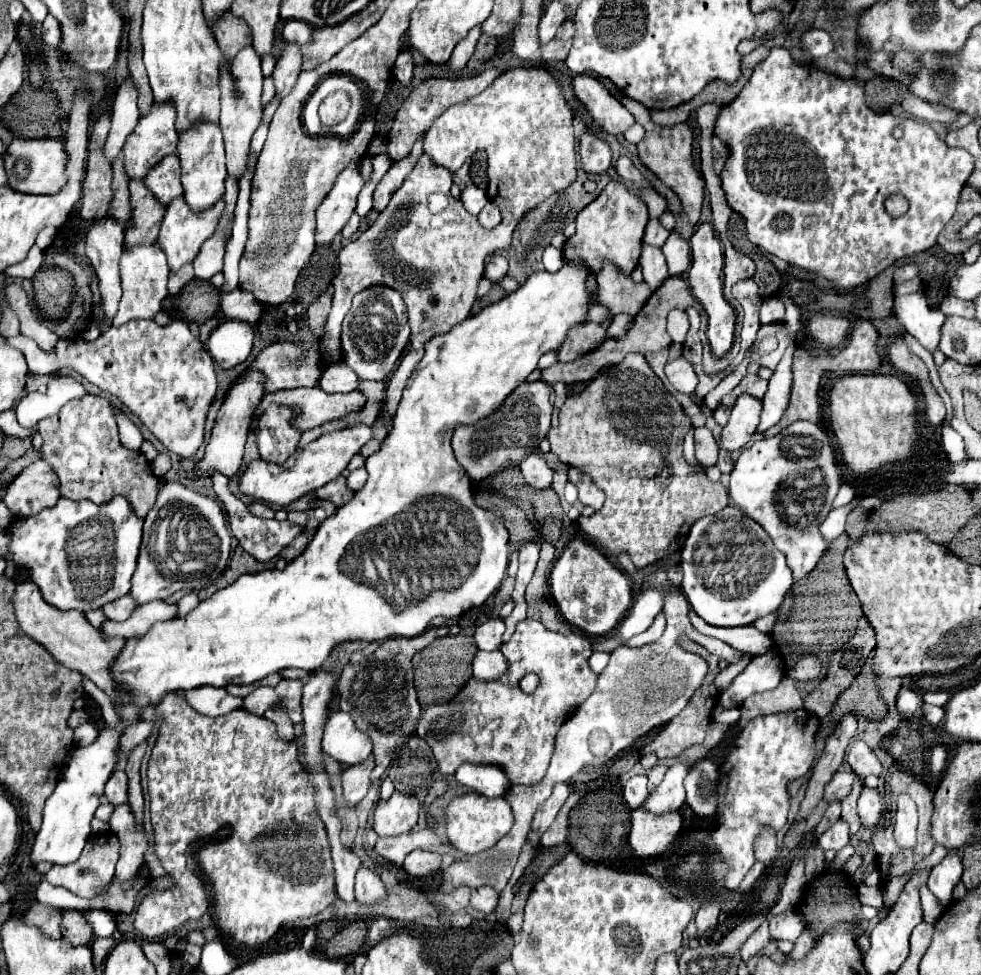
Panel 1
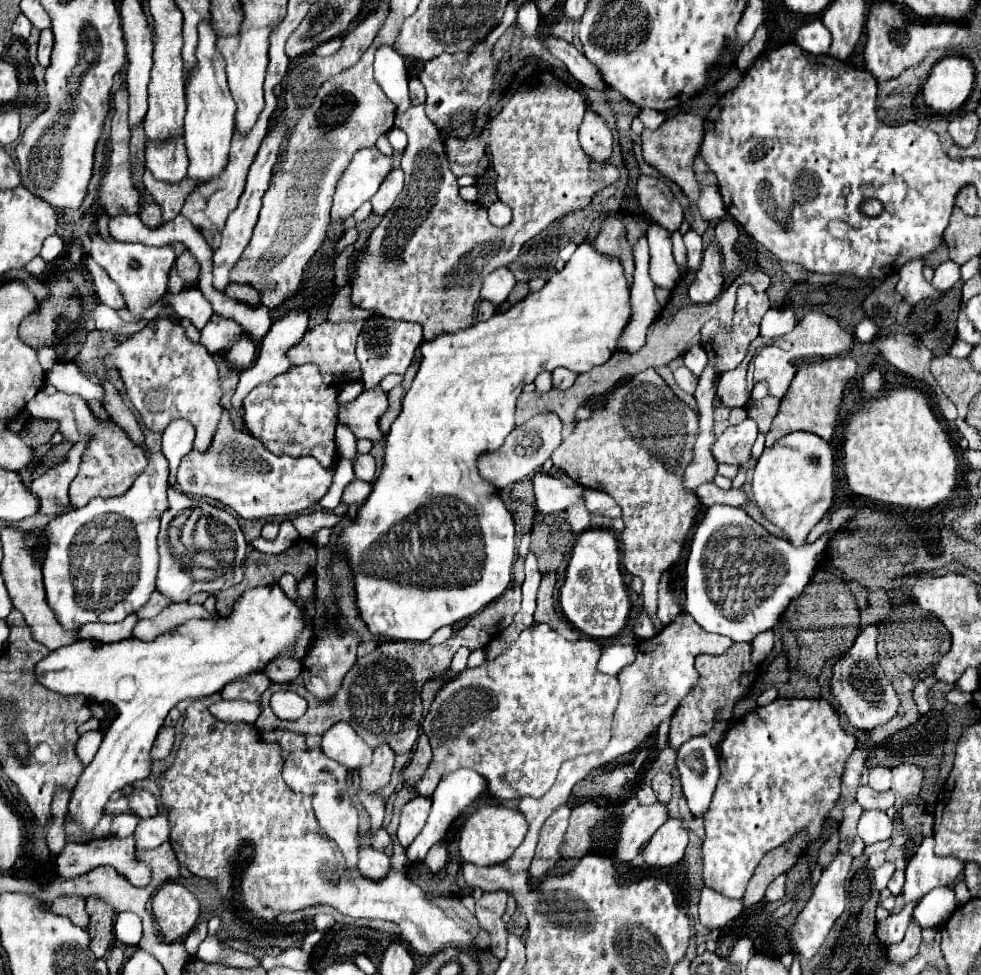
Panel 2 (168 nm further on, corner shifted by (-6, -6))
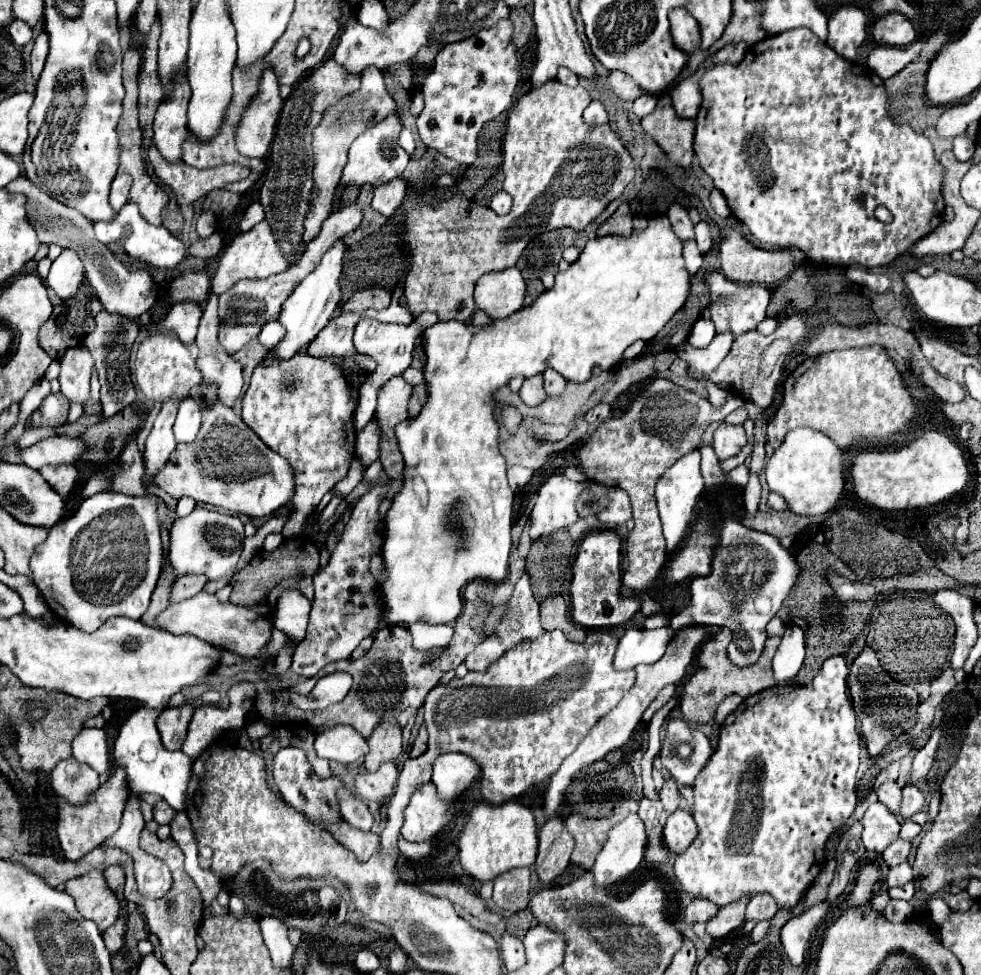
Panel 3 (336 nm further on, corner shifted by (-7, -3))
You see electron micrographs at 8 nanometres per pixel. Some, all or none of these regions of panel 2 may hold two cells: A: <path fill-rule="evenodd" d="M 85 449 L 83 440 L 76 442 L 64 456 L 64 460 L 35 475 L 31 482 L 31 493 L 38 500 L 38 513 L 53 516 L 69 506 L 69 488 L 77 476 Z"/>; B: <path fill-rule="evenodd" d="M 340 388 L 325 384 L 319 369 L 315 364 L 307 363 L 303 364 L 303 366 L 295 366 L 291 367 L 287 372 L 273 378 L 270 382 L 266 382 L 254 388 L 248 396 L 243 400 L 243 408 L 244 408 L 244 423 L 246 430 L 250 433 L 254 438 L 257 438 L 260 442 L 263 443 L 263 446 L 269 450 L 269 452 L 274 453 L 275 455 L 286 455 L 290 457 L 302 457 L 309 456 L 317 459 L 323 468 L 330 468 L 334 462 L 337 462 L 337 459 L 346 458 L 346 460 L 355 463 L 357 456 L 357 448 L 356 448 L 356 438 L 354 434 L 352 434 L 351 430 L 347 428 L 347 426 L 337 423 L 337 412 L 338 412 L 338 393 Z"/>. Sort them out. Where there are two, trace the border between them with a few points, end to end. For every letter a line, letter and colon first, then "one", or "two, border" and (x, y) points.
A: one
B: two, border (338, 424), (335, 427), (334, 433), (337, 458)

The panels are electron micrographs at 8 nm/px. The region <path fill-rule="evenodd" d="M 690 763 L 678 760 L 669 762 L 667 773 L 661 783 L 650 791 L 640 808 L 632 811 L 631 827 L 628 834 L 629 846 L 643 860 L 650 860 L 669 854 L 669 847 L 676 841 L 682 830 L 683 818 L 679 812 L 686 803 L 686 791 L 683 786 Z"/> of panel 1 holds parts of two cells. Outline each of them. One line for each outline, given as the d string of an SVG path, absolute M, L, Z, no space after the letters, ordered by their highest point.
M678 760L669 762L667 773L661 783L650 791L642 802L641 809L657 817L658 814L676 812L686 803L686 791L683 786L690 763Z
M636 808L632 811L628 834L629 846L643 860L669 854L669 847L682 830L683 818L679 811L654 815Z

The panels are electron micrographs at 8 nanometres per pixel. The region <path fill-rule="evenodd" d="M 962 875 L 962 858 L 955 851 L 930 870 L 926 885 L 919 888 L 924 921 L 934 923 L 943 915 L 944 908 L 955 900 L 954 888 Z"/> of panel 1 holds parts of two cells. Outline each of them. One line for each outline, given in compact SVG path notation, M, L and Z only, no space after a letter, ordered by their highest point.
M955 851L948 853L930 870L926 885L937 898L940 908L946 908L955 900L954 888L963 875L962 858Z
M921 885L919 892L920 900L922 902L923 919L926 922L934 923L943 915L944 908L940 908L937 898L934 898L928 885Z

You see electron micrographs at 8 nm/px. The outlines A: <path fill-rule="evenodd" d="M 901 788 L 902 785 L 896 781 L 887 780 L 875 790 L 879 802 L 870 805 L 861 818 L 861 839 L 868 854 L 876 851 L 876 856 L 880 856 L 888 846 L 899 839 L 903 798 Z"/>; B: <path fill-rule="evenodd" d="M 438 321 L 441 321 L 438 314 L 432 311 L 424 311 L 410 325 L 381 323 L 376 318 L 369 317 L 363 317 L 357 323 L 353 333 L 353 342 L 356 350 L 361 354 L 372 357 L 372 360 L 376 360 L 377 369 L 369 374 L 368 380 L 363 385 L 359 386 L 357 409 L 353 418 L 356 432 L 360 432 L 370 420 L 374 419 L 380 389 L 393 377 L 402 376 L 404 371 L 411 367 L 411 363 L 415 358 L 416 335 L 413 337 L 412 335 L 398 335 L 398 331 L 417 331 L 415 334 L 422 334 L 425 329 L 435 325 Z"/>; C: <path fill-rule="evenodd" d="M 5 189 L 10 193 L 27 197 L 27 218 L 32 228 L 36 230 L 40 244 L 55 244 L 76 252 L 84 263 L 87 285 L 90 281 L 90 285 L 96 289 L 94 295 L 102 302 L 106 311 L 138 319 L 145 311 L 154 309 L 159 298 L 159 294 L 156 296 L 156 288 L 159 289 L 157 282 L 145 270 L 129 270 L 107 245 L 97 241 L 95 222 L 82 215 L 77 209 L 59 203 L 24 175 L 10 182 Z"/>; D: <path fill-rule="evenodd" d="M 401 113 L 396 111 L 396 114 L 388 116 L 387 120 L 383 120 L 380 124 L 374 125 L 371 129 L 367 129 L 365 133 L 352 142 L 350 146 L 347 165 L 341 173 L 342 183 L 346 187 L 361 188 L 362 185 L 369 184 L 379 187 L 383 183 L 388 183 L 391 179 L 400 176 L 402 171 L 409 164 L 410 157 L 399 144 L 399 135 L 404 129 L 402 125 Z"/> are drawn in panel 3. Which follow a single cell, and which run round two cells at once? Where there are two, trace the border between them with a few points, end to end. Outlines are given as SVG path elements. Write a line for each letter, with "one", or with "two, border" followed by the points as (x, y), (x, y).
A: two, border (878, 802), (881, 802), (899, 818)
B: one
C: one
D: one

